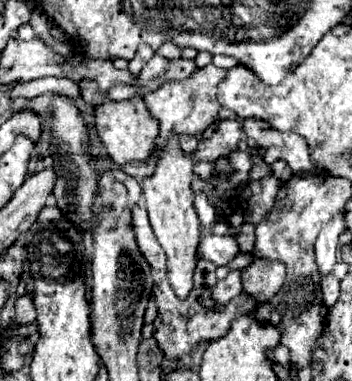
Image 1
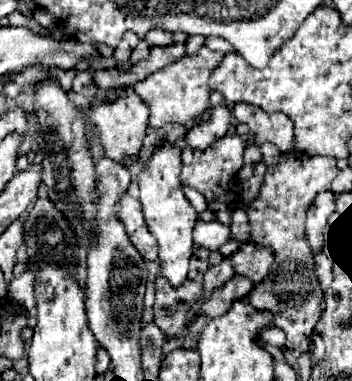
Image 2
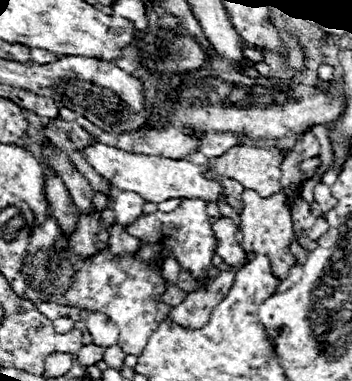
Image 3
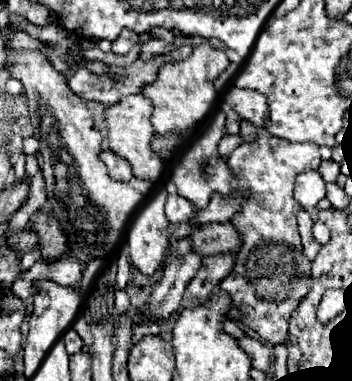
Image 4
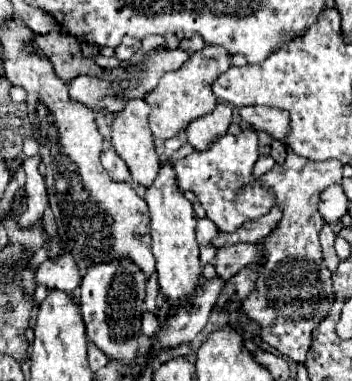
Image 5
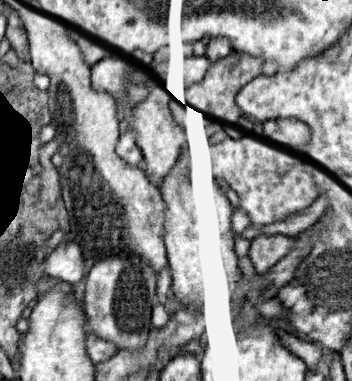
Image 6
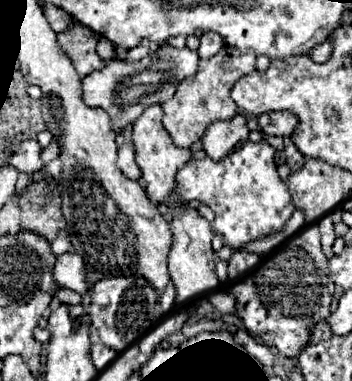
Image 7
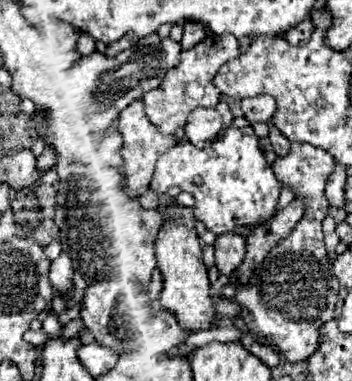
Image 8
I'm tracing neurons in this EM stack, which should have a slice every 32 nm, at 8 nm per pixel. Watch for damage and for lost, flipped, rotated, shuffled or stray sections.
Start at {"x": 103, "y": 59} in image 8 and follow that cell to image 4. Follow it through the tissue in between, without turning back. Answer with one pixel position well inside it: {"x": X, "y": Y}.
{"x": 119, "y": 82}

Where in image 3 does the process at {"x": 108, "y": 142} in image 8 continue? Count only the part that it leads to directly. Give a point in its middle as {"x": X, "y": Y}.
{"x": 213, "y": 146}

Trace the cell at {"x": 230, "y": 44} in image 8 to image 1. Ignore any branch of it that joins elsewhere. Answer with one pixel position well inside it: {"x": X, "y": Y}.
{"x": 190, "y": 106}

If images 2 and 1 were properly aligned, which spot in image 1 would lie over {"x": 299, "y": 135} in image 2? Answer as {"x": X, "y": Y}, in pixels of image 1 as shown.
{"x": 313, "y": 156}

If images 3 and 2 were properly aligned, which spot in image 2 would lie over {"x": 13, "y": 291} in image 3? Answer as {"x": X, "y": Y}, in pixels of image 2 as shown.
{"x": 324, "y": 312}

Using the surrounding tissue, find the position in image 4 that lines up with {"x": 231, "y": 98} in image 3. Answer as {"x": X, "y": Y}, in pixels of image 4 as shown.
{"x": 67, "y": 169}

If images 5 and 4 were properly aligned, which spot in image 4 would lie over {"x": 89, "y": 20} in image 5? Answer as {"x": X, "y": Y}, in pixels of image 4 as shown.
{"x": 86, "y": 14}

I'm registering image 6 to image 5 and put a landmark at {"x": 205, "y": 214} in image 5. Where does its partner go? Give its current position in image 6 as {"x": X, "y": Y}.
{"x": 240, "y": 203}

